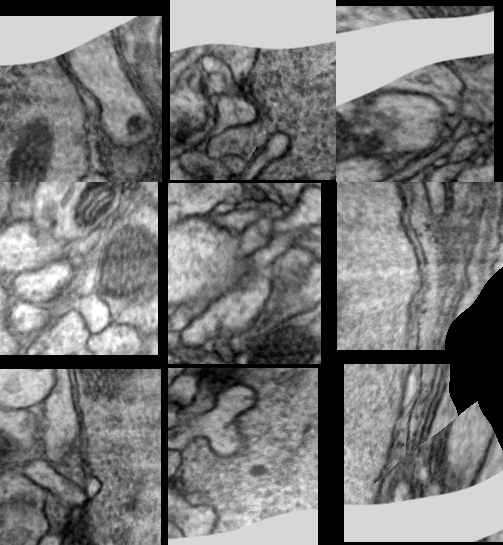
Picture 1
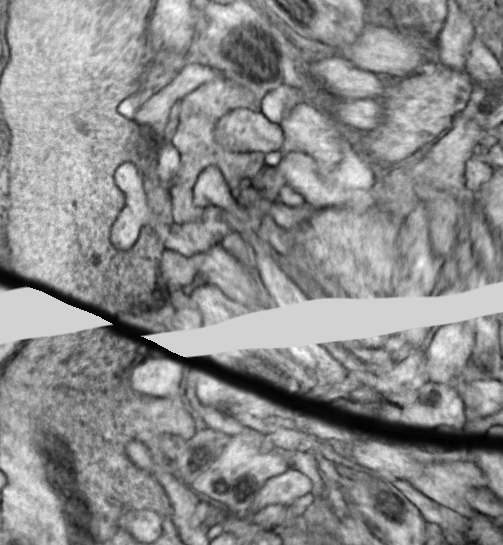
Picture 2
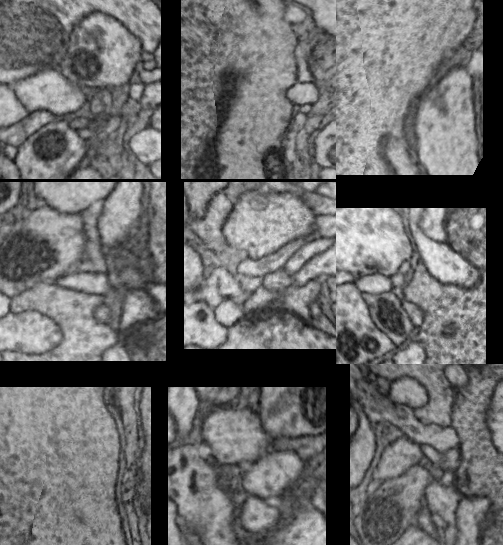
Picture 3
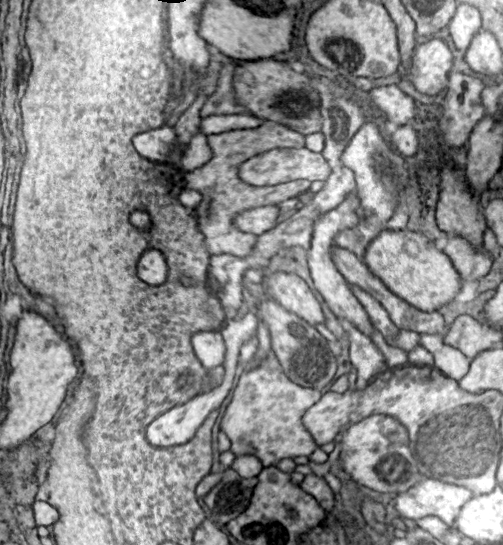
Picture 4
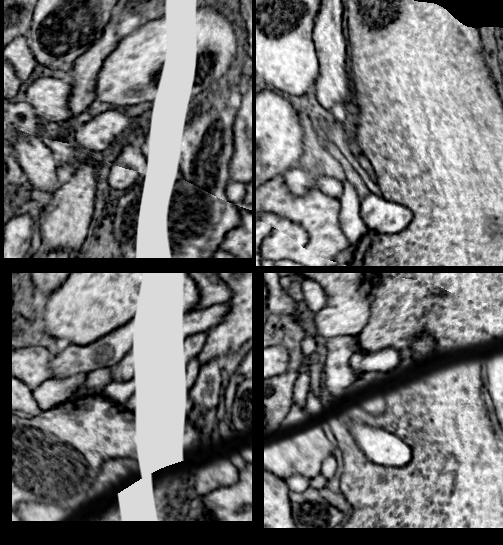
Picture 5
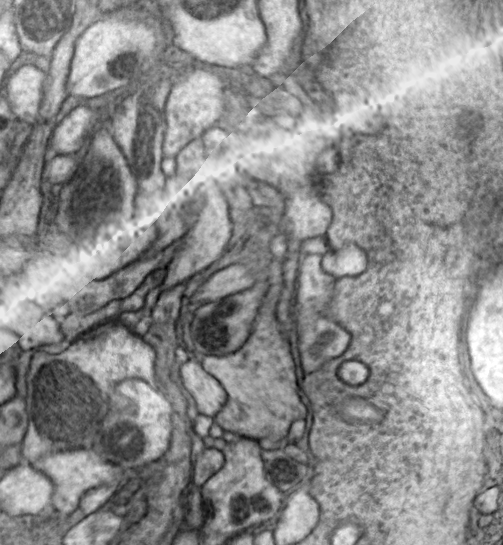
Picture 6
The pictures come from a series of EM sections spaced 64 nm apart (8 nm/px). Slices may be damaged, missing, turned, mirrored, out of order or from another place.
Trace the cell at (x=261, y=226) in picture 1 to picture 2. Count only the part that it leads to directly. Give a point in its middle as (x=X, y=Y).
(x=278, y=240)

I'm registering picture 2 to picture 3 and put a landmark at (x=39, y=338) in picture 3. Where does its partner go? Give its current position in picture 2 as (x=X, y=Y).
(x=230, y=136)

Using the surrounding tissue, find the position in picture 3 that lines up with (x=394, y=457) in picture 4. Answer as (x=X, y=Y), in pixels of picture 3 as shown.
(x=79, y=52)

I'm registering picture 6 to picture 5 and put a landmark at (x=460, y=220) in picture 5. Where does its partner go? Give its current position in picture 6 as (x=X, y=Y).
(x=436, y=119)

